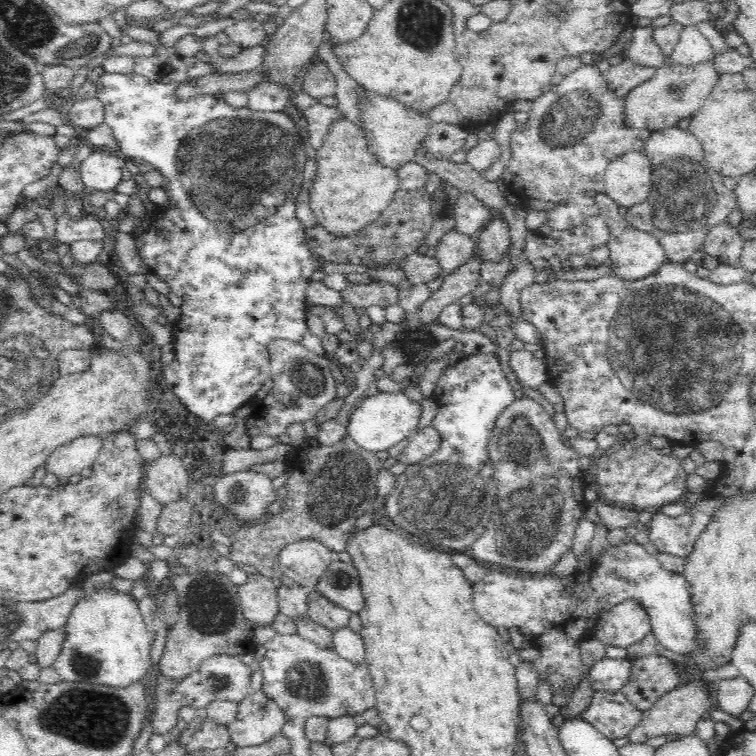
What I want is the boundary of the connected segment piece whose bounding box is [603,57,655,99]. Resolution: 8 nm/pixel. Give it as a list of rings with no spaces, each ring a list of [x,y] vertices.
[[[624,57],[624,60],[611,66],[608,71],[603,73],[607,87],[618,98],[624,98],[636,86],[640,86],[654,76],[654,69],[646,69],[634,62],[630,62]]]

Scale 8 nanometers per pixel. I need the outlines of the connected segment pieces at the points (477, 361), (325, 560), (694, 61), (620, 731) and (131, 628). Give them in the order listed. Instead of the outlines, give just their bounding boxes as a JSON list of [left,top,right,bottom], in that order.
[[386,353,516,552],[278,538,336,588],[667,25,714,66],[580,691,643,740],[53,586,153,689]]

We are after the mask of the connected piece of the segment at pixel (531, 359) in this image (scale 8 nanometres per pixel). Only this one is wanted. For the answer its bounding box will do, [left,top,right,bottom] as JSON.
[508,348,549,390]

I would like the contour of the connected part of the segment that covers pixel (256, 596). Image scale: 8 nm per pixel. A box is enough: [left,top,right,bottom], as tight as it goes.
[237,573,279,626]

